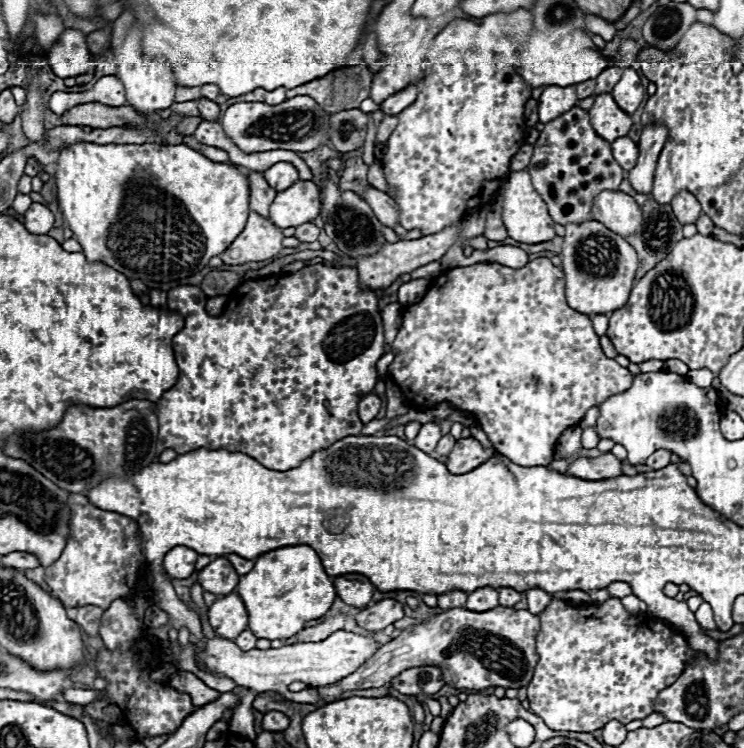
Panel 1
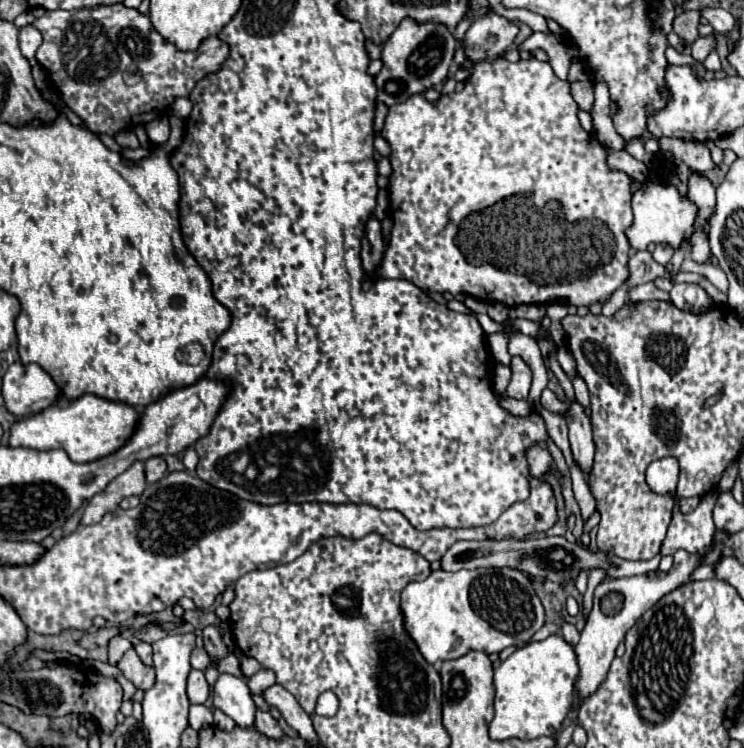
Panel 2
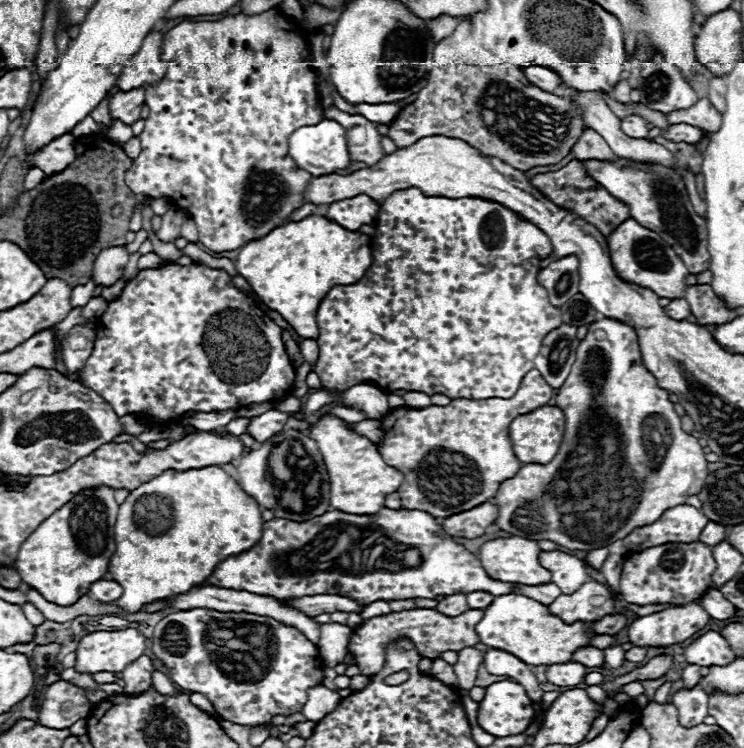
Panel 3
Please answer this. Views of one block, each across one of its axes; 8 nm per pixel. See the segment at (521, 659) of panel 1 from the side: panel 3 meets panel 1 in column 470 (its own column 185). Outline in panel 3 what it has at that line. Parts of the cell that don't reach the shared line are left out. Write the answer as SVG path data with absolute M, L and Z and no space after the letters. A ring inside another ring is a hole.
M178 610L158 622L152 652L168 668L168 676L178 688L204 694L228 722L254 726L270 722L276 714L300 712L306 690L324 680L326 668L320 662L318 648L298 628L270 616L252 614L252 624L264 636L250 636L248 612Z

